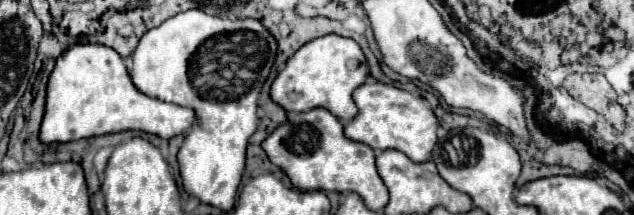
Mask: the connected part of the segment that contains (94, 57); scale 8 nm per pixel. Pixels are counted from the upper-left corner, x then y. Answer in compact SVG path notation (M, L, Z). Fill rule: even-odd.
M76 44L68 48L50 74L46 114L40 128L44 142L72 142L122 130L142 130L160 138L184 134L194 124L196 112L142 94L130 80L122 56L104 44Z

